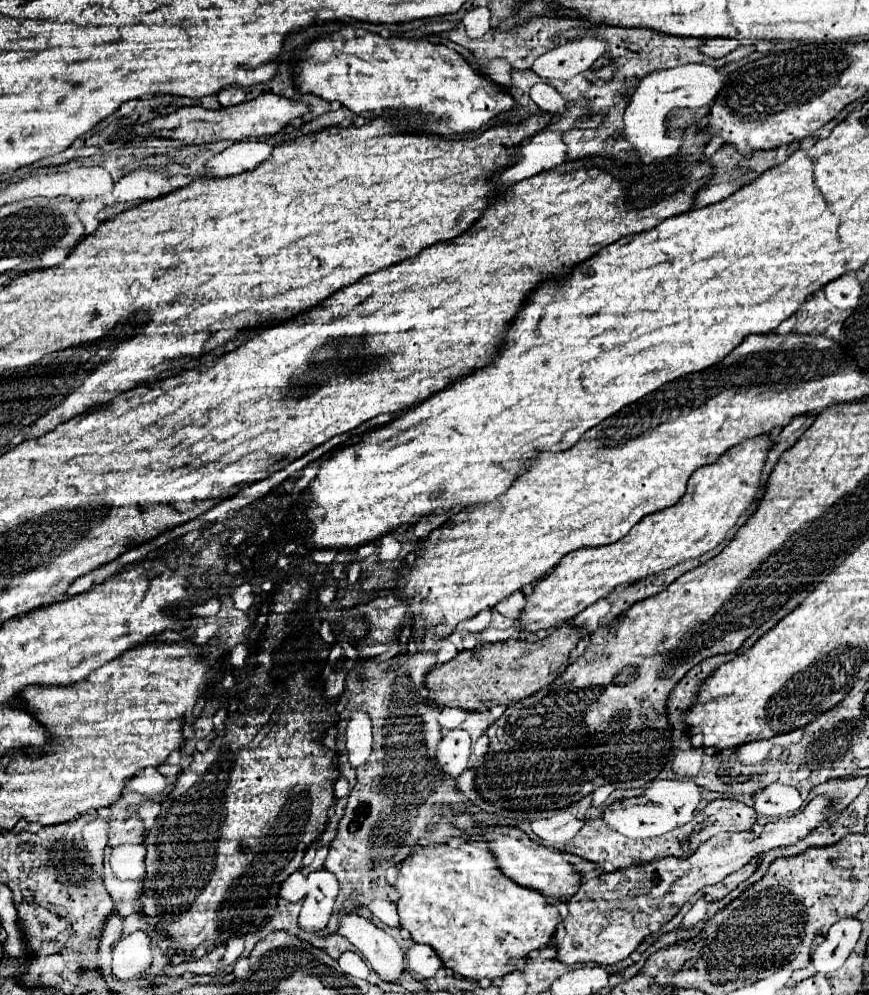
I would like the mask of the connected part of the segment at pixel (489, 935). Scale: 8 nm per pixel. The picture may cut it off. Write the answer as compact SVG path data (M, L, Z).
M464 841L460 847L452 847L448 843L442 845L426 845L414 847L412 853L400 863L398 877L394 883L400 899L396 901L400 927L416 941L430 945L442 963L454 971L454 975L478 979L496 979L502 977L516 967L508 965L512 957L528 957L530 951L542 949L556 931L560 923L560 913L556 905L536 889L522 887L502 875L492 859L492 853L474 841Z

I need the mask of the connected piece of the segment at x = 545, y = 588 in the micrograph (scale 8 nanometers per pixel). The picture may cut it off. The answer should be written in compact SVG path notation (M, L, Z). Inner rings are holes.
M762 435L734 445L730 451L720 455L716 463L704 465L692 473L688 489L676 505L646 515L628 535L612 545L584 547L568 553L548 577L534 585L534 591L526 597L526 607L520 613L520 621L526 631L536 633L556 627L606 597L614 587L636 583L686 559L700 557L720 545L726 533L736 525L738 517L744 515L756 501L762 467L770 447L770 437Z

